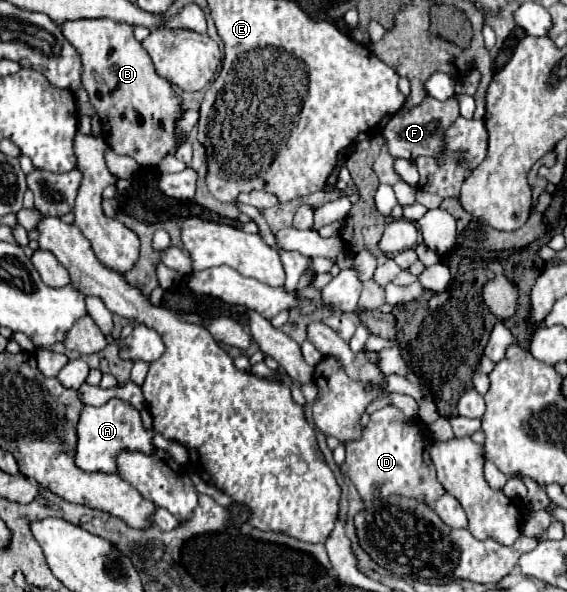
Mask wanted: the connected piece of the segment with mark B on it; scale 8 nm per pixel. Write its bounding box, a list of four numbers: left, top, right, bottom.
[61,19,181,165]

